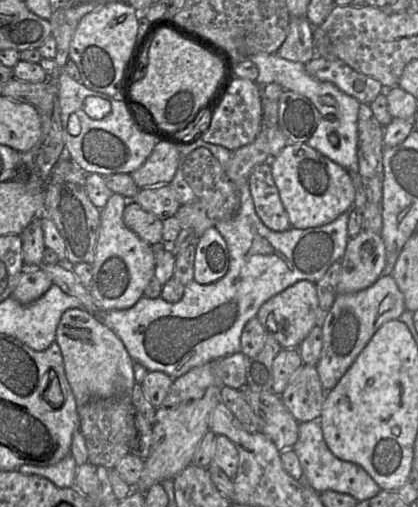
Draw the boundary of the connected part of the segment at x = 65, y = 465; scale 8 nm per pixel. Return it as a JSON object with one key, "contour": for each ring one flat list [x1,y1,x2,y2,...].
{"contour":[[71,453,51,466,21,465,17,471,28,475,44,477,60,488,75,486,77,465]]}

